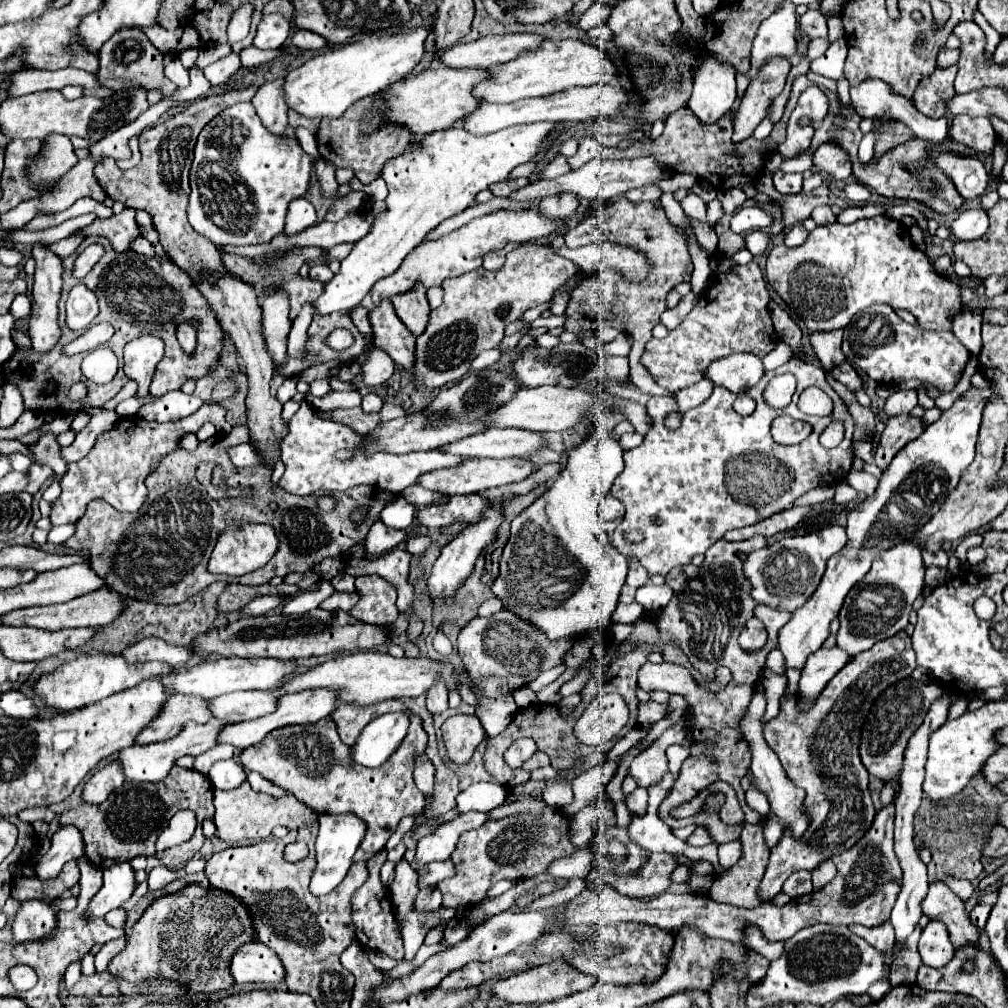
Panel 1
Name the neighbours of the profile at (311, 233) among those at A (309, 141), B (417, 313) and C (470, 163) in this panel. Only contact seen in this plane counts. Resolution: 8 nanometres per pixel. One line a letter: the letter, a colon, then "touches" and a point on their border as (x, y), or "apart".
A: apart
B: apart
C: touches (367, 231)

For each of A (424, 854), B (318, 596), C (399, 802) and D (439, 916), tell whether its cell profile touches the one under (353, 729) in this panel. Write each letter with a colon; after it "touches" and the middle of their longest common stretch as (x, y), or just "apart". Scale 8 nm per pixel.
A: apart
B: apart
C: touches (339, 733)
D: apart

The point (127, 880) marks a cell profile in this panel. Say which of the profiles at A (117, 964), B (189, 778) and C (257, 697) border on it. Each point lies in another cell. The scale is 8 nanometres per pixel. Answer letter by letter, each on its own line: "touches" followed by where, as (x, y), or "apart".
A: apart
B: touches (116, 864)
C: apart

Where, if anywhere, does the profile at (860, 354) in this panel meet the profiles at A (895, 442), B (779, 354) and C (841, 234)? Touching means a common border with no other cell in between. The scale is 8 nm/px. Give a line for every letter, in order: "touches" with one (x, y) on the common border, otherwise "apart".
A: apart
B: apart
C: touches (866, 309)

